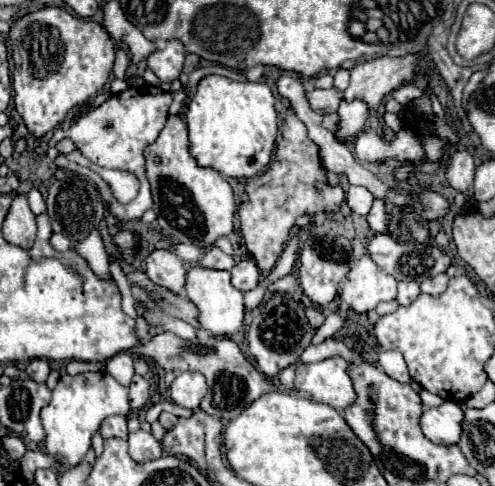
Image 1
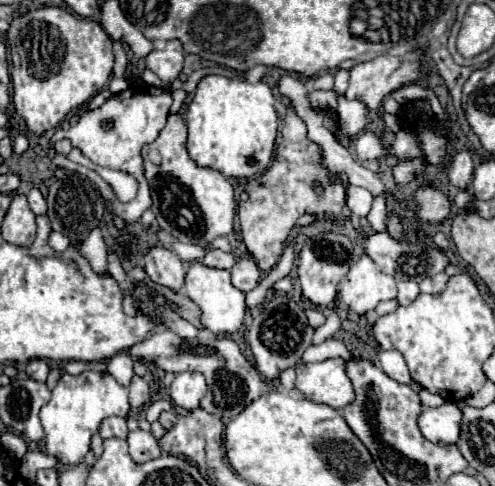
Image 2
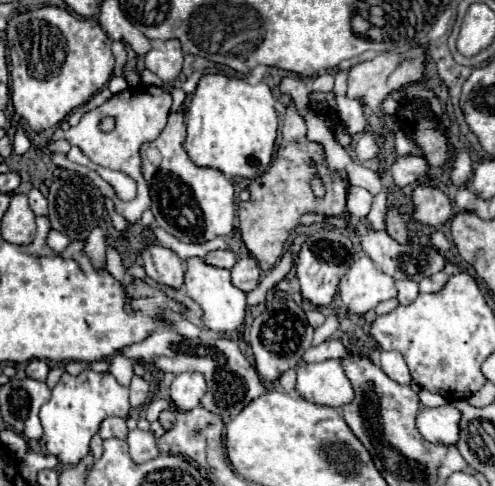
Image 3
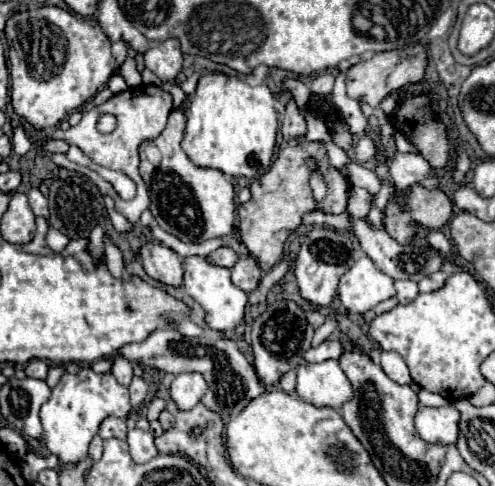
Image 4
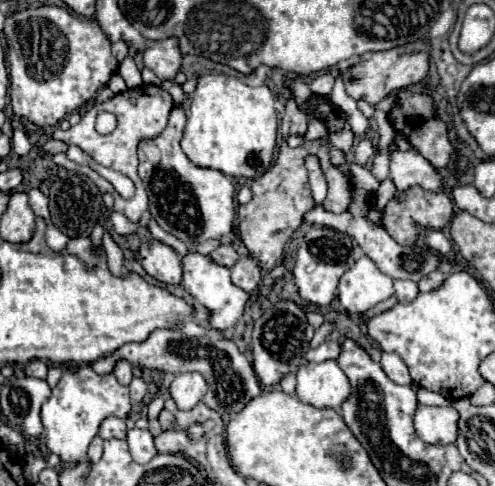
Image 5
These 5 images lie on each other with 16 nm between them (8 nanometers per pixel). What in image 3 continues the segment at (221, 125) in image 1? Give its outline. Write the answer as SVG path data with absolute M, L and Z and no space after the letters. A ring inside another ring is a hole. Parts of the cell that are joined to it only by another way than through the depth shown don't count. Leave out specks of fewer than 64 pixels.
M206 74L200 78L186 114L186 152L198 164L232 178L256 178L268 170L274 154L278 114L266 84L248 84L238 78Z

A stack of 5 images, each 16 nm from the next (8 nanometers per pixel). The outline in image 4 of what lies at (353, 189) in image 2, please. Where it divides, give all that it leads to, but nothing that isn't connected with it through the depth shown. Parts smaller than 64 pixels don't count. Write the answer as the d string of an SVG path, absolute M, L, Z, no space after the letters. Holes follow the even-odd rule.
M350 188L350 200L348 200L348 212L356 218L366 218L370 212L372 194L364 188Z

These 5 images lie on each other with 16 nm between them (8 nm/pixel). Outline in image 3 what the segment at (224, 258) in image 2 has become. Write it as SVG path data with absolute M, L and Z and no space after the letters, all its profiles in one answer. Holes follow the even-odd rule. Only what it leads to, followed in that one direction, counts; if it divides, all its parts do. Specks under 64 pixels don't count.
M212 250L206 254L204 258L206 264L210 266L216 266L216 268L232 268L234 262L236 262L236 256L234 252L224 252L224 250Z

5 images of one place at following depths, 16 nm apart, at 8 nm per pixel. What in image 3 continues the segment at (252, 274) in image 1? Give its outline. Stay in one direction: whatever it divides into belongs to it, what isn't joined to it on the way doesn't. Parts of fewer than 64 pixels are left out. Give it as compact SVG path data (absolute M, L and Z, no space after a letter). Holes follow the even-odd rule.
M240 258L230 272L232 272L232 284L242 292L254 290L260 282L260 268L254 258Z

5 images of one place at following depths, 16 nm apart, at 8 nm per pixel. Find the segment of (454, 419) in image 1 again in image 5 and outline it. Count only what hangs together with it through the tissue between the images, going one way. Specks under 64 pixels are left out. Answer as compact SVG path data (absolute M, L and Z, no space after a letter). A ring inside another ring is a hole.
M418 406L414 426L418 436L430 444L452 444L458 438L458 410L454 406Z

